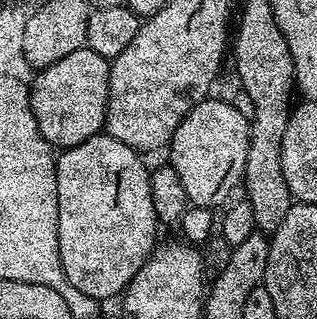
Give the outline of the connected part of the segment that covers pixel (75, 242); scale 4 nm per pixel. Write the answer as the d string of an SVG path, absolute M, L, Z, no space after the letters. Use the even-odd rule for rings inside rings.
M100 134L81 142L81 146L62 149L55 162L61 266L65 270L65 278L69 278L81 294L89 294L89 298L97 302L104 302L110 296L118 297L137 270L141 270L141 266L151 257L157 244L151 173L148 165L143 165L143 160L144 157L135 149L125 146L125 142Z

